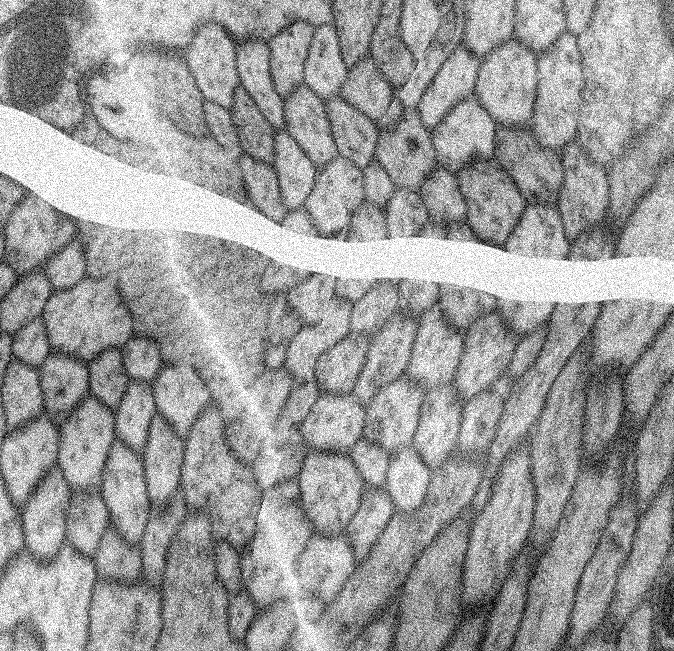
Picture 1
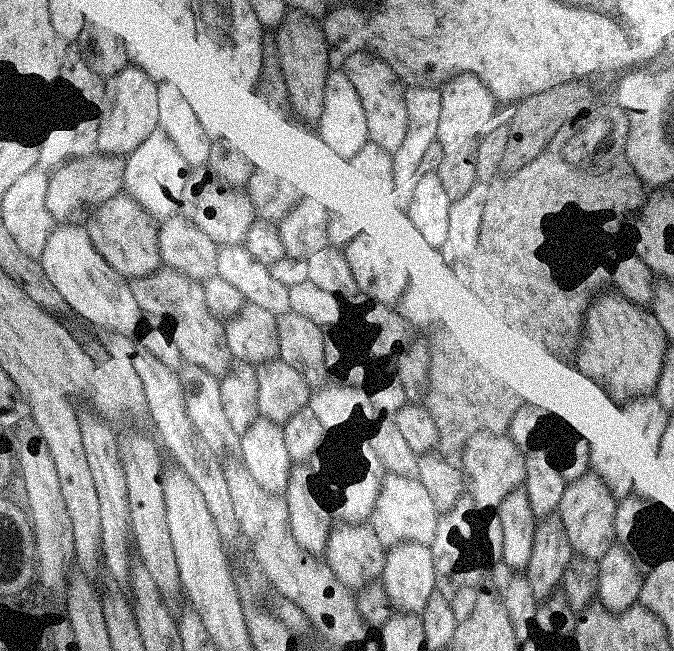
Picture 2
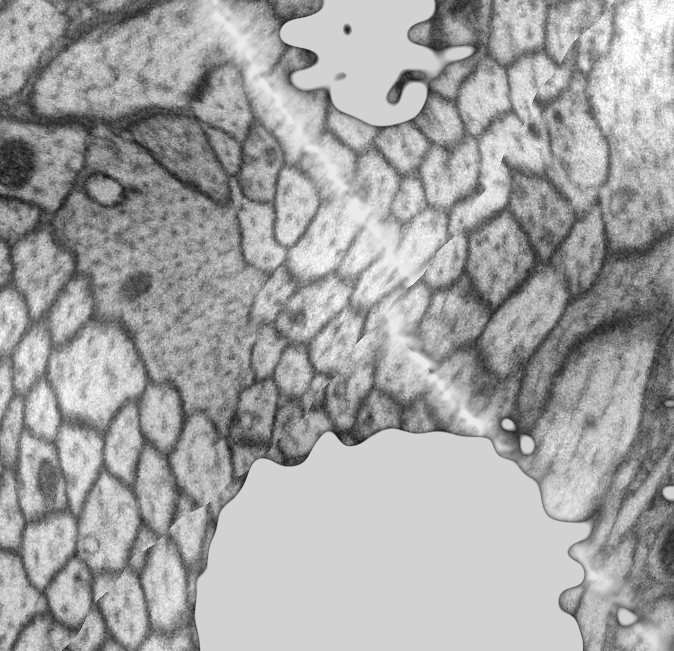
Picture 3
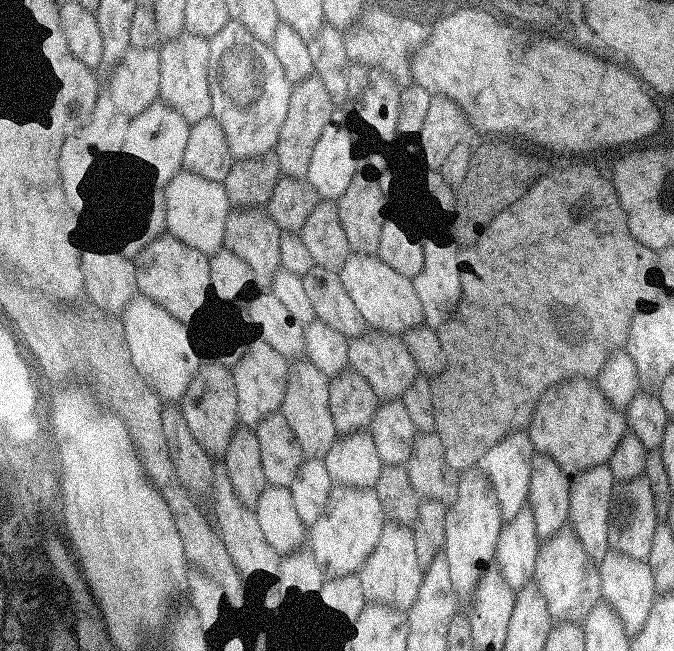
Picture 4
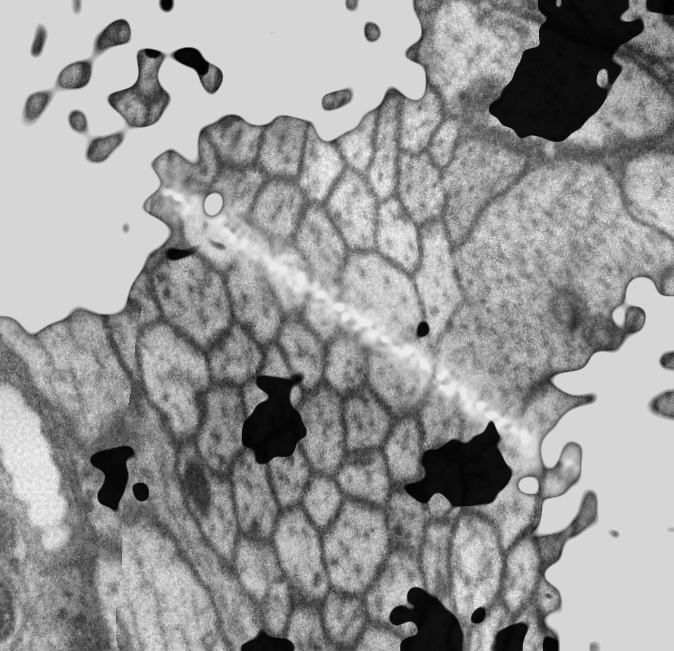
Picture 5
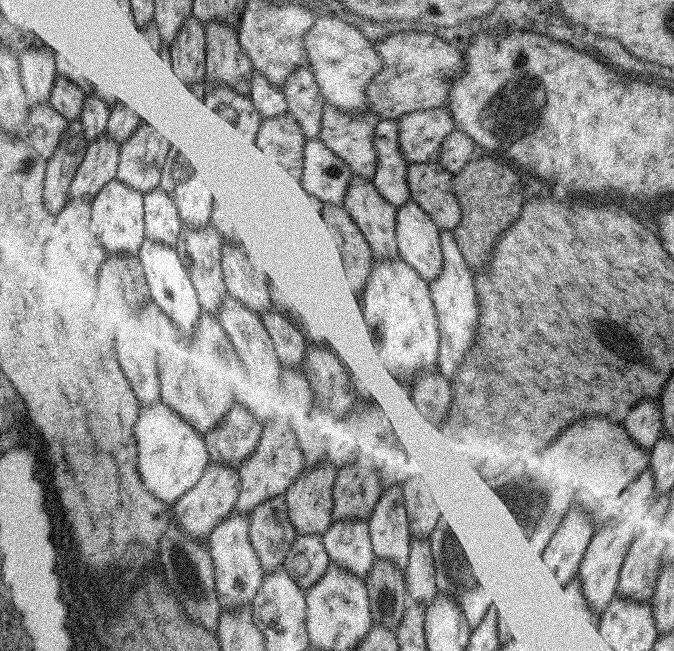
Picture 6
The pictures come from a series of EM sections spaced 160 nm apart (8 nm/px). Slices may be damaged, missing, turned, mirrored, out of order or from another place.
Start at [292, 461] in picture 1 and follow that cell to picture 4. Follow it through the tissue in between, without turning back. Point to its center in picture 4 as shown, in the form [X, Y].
[398, 499]

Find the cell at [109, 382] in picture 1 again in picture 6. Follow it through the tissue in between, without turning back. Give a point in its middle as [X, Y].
[563, 558]

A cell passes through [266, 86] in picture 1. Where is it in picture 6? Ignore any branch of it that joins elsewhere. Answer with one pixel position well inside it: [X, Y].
[391, 181]

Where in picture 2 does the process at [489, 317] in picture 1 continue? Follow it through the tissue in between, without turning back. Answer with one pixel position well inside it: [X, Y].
[199, 334]

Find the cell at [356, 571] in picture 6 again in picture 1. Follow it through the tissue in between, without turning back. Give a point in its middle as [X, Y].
[334, 422]

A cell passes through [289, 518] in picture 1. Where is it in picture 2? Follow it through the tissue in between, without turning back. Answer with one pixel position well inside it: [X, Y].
[408, 513]

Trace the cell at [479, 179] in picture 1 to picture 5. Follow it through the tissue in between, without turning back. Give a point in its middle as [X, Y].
[193, 297]

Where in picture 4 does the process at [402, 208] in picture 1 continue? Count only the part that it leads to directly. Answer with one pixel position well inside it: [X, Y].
[288, 287]

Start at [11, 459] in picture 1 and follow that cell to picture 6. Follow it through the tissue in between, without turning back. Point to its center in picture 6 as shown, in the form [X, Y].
[627, 628]

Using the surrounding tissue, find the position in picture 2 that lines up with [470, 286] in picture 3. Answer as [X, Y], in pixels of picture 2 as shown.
[164, 295]

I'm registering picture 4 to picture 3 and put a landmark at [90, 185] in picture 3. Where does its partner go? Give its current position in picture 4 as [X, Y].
[595, 205]

